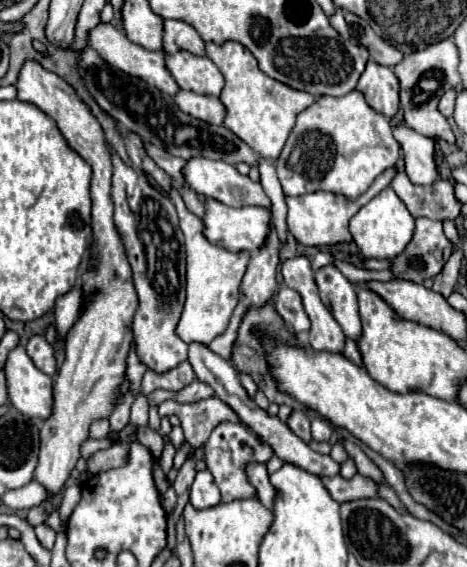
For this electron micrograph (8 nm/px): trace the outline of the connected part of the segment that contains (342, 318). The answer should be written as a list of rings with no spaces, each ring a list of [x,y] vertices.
[[[333,264],[319,269],[315,281],[323,304],[331,306],[331,314],[339,322],[345,336],[357,340],[361,332],[361,320],[353,284]]]

